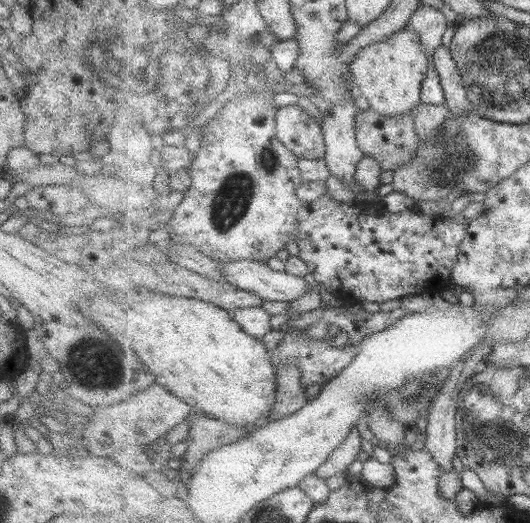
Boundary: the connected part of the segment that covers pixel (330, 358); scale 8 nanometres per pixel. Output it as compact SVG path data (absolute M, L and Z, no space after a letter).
M300 328L296 329L293 332L286 333L283 340L281 340L281 343L272 353L274 366L277 369L277 374L280 365L282 365L284 361L294 361L294 359L296 359L296 366L300 367L303 387L308 389L316 383L325 387L326 384L335 379L346 367L349 367L349 364L357 357L357 355L359 355L359 351L357 351L357 346L352 345L350 342L348 342L343 347L333 347L333 345L329 343L330 341L331 338L328 337L326 337L324 340L319 340L307 337L307 335L303 335L303 333L300 334Z

